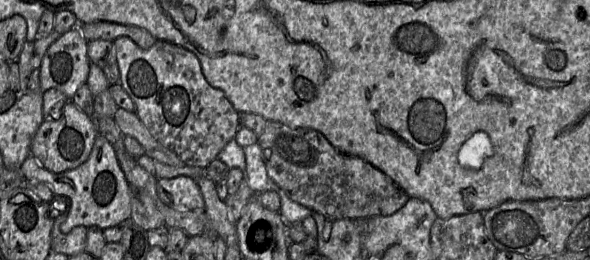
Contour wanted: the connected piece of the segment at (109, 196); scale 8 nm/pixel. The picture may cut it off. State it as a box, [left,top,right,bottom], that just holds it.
[19,133,131,234]

